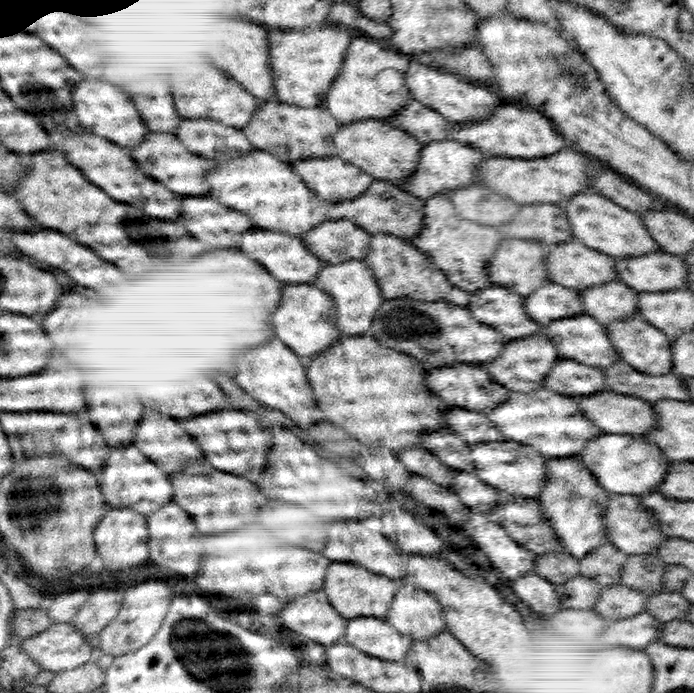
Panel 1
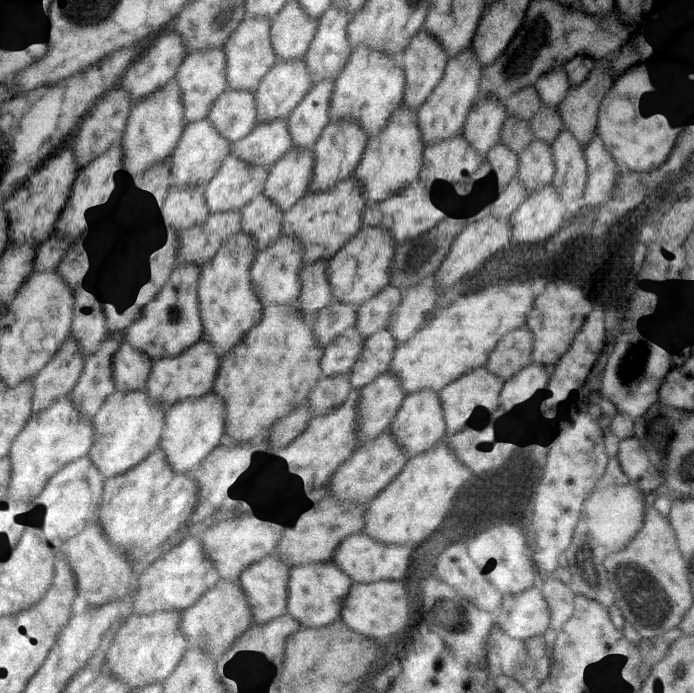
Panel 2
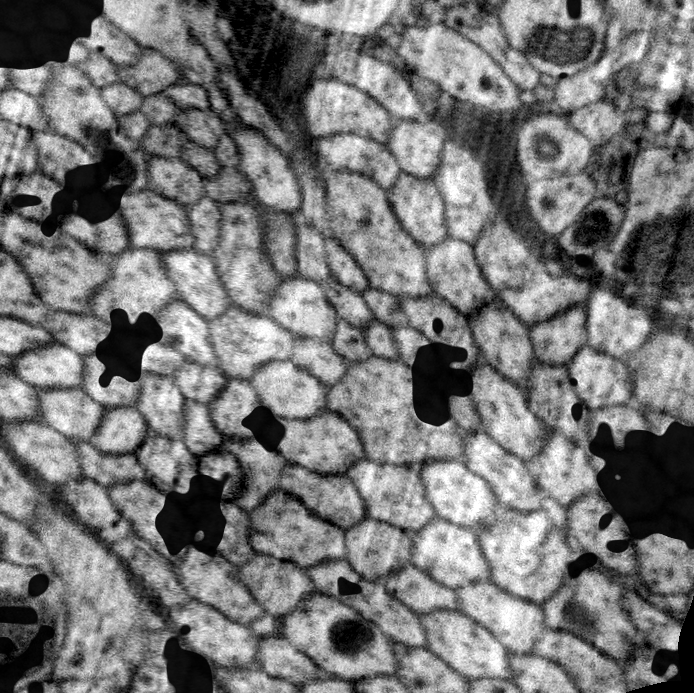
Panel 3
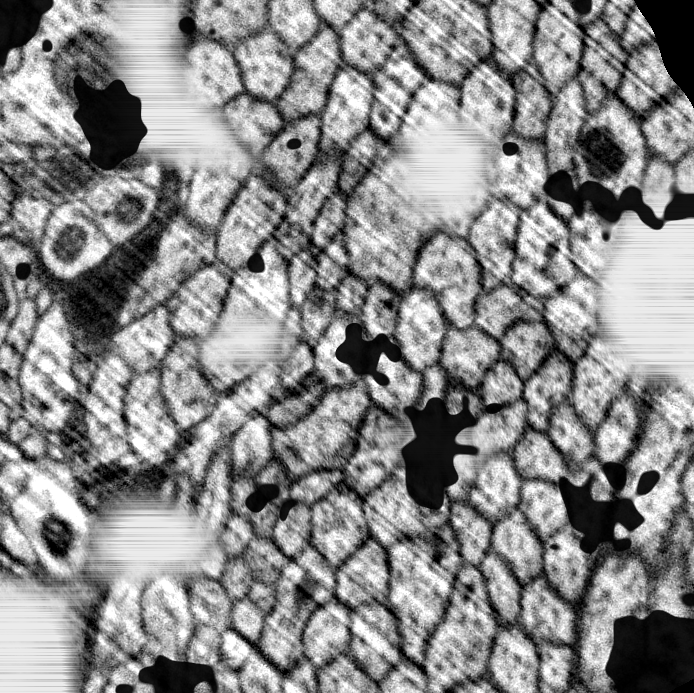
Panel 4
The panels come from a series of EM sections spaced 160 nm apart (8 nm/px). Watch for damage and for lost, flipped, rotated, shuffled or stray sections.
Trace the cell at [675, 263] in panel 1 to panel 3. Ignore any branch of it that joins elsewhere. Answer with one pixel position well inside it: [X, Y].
[108, 469]

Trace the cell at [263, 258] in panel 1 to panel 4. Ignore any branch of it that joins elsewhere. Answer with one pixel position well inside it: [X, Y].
[486, 110]

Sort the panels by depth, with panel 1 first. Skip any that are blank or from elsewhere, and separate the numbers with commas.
1, 2, 3, 4

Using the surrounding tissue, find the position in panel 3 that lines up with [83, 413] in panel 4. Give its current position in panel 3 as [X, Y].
[391, 70]

